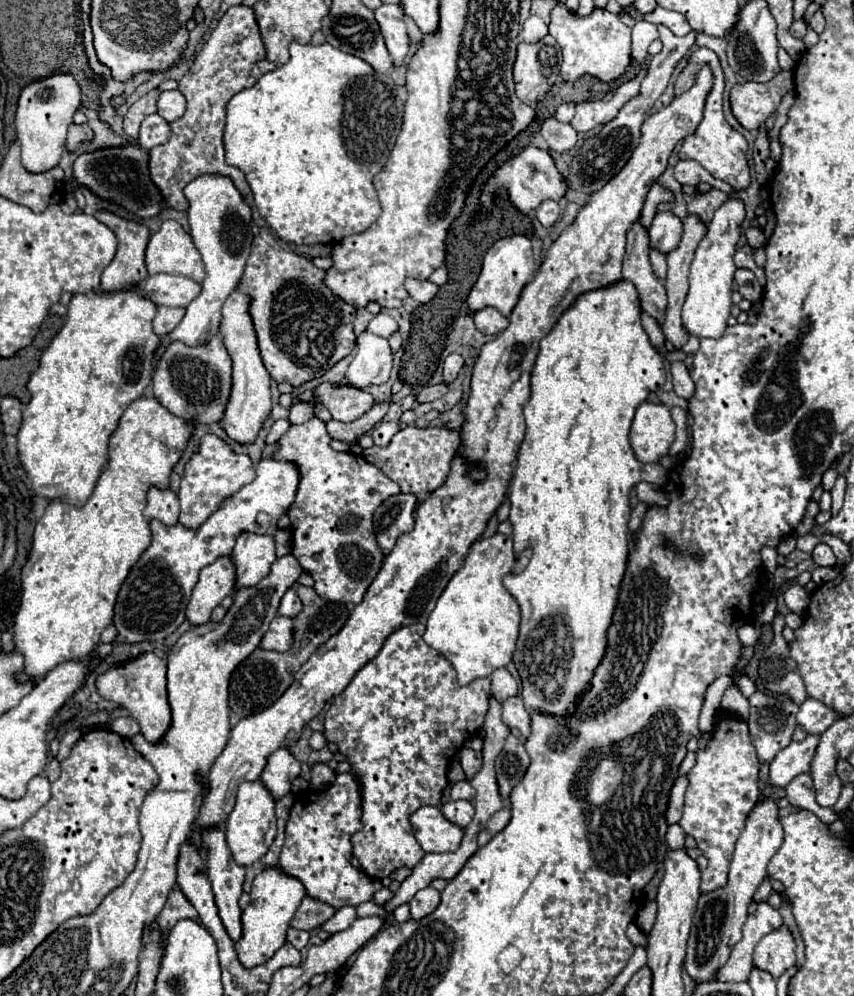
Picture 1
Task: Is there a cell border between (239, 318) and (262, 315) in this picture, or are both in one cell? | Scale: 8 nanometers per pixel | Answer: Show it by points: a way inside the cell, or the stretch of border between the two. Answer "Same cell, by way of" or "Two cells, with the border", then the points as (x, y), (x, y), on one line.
Two cells, with the border (237, 289), (239, 292), (244, 292), (251, 297), (249, 314), (251, 314), (253, 319), (263, 364), (265, 364), (265, 368), (269, 371), (271, 378)

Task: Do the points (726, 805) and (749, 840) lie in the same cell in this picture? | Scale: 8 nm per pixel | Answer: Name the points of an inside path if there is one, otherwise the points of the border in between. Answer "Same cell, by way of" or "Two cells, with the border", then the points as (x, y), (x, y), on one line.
Two cells, with the border (702, 893), (708, 894), (727, 884), (735, 844), (745, 827), (747, 816), (763, 797)

